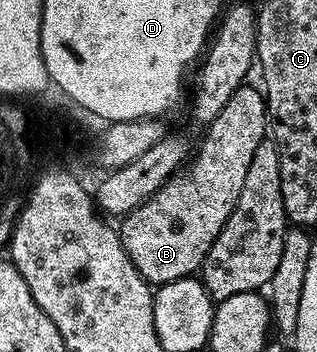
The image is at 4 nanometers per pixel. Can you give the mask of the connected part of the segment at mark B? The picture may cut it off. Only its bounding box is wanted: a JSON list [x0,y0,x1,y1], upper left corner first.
[119,87,270,286]

